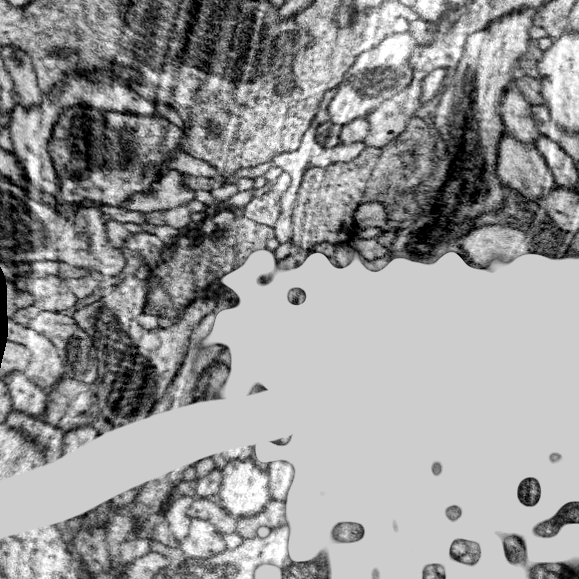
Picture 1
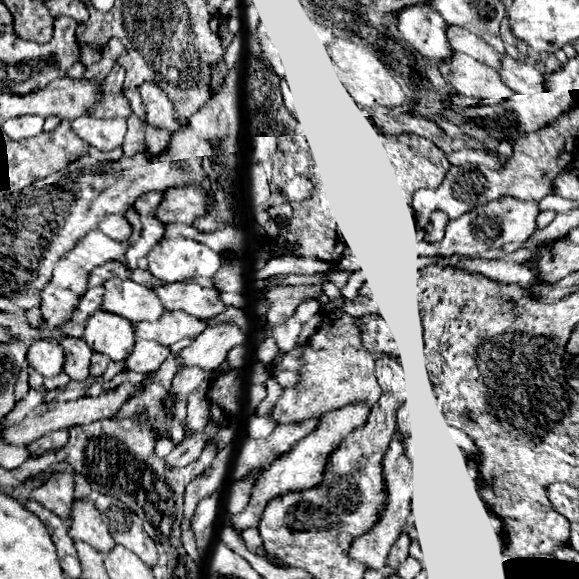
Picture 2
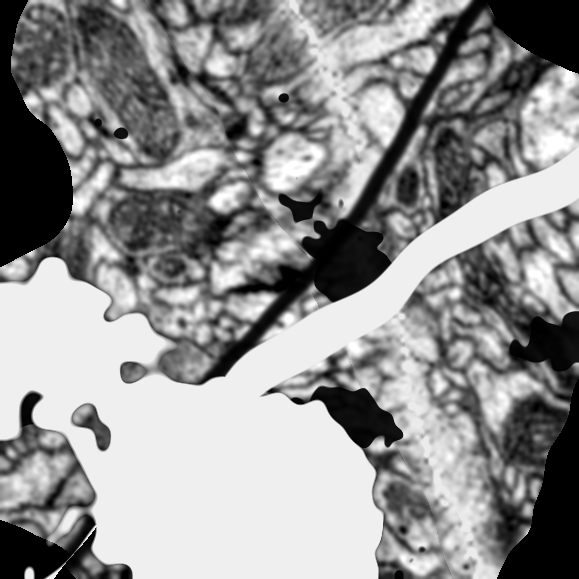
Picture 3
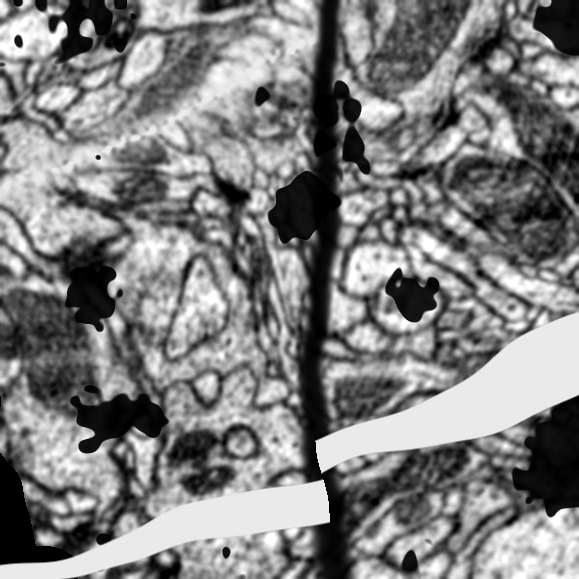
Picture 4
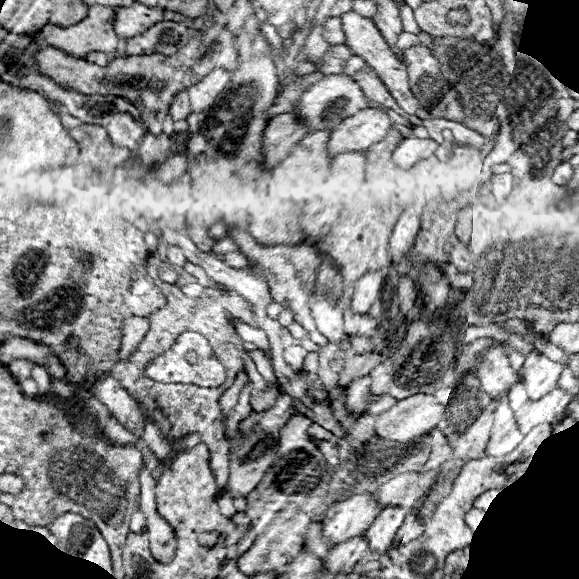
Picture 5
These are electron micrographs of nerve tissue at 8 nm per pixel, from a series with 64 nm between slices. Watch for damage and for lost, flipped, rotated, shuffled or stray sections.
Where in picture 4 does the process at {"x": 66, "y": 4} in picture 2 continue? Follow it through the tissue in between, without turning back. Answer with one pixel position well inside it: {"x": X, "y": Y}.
{"x": 524, "y": 2}

